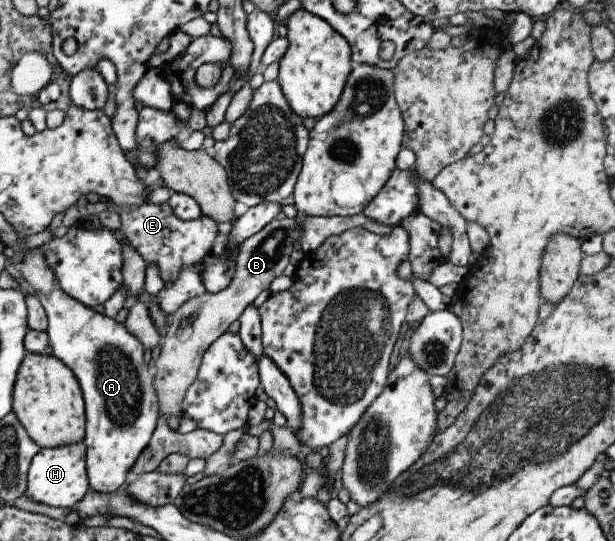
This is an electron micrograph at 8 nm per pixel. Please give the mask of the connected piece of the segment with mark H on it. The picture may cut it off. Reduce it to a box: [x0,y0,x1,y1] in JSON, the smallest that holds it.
[24,441,90,508]

